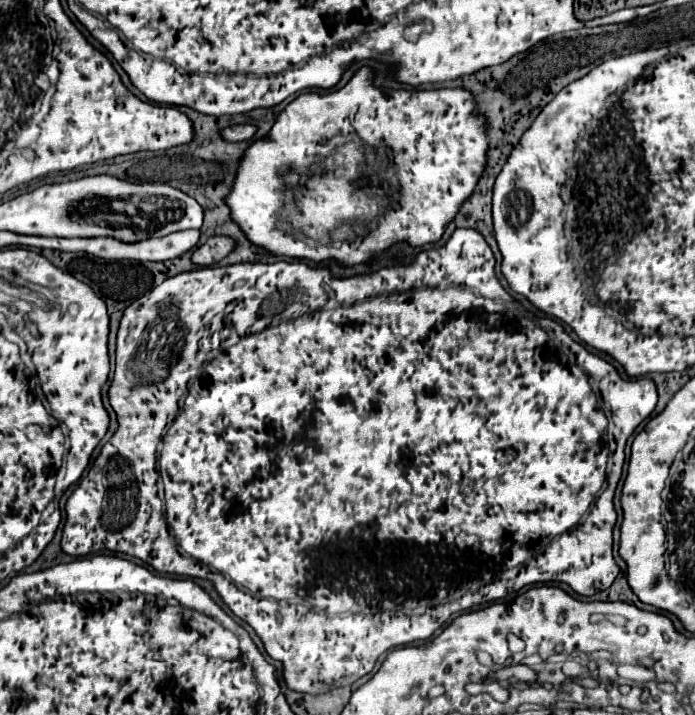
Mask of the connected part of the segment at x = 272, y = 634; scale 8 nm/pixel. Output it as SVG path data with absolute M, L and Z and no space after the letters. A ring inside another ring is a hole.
M457 228L457 230L455 230L455 232L453 232L453 236L451 236L451 238L449 238L449 242L447 242L447 244L445 244L445 246L439 246L439 248L429 248L429 250L423 250L423 252L419 252L419 254L417 254L417 256L415 256L415 262L413 262L413 264L409 264L409 266L401 266L401 264L399 264L399 266L389 266L389 268L381 268L381 270L377 270L377 272L371 272L371 274L363 274L363 276L353 276L353 278L343 278L343 280L339 280L339 278L333 278L333 276L331 276L331 272L329 272L329 270L327 270L327 268L309 268L309 266L305 266L305 264L303 264L303 262L275 262L275 264L233 264L233 266L215 266L215 268L197 268L197 270L191 270L191 272L183 272L183 274L177 274L177 276L173 276L173 278L167 278L167 280L165 280L165 282L163 282L163 284L161 284L161 286L157 286L157 288L155 288L155 290L151 290L151 292L147 292L147 294L145 294L145 296L141 296L141 298L137 298L137 300L135 300L135 302L133 302L133 304L131 304L131 306L129 306L129 308L127 308L127 310L125 310L125 314L123 314L123 318L121 318L121 326L119 326L119 332L117 332L117 368L115 368L115 376L113 376L113 382L111 382L111 388L109 388L109 402L111 402L111 406L113 406L113 408L115 408L115 412L117 412L117 418L119 418L119 430L117 430L117 432L115 432L115 436L113 436L113 438L111 438L111 442L107 442L107 444L105 444L105 446L103 446L103 450L101 450L101 454L99 454L99 456L97 456L97 460L95 460L95 464L93 464L93 468L91 468L91 470L89 470L89 474L87 474L87 476L85 476L85 478L83 478L83 480L81 480L81 482L79 482L79 486L77 486L77 490L75 490L75 492L73 492L73 494L71 494L71 498L69 498L69 500L67 500L67 522L65 522L65 528L63 528L63 538L61 538L61 548L63 548L63 550L65 550L65 552L67 552L67 554L71 554L71 556L87 556L87 554L95 554L95 552L105 552L105 550L109 550L109 552L121 552L121 554L127 554L127 556L137 556L137 558L141 558L141 560L147 560L147 558L151 558L151 560L153 560L153 562L155 562L155 564L159 564L159 566L163 566L163 570L165 570L165 572L163 572L163 574L167 574L167 572L169 572L169 574L179 574L179 576L193 576L193 578L205 578L205 580L211 580L211 582L213 582L213 584L215 584L215 588L217 588L217 592L219 592L219 596L221 596L221 598L223 598L223 600L225 600L225 604L227 604L227 606L229 606L229 608L231 608L231 612L233 612L233 614L235 614L235 616L239 616L239 618L241 618L241 620L245 620L245 622L247 622L247 624L249 624L249 626L251 626L251 628L253 628L253 630L255 630L255 632L257 632L257 636L259 636L259 638L261 638L261 640L263 640L263 644L265 644L265 650L267 650L267 654L269 654L269 656L271 656L271 658L273 658L273 660L279 660L279 662L283 662L283 666L285 666L285 670L283 670L283 674L285 674L285 680L287 680L287 686L289 686L289 688L291 688L291 690L295 690L295 692L307 692L307 694L323 694L323 692L329 692L329 690L333 690L333 688L341 688L341 686L351 686L351 684L353 684L353 682L357 682L357 680L359 680L359 678L363 678L363 676L365 676L365 674L369 674L369 672L371 672L371 670L373 670L373 668L375 668L375 662L377 662L377 658L379 658L379 656L381 656L381 654L383 654L383 652L387 652L387 650L389 650L389 648L397 648L397 646L405 646L405 644L409 644L409 642L415 642L415 640L427 640L427 638L431 638L431 636L433 636L433 634L435 634L435 630L439 630L439 628L441 628L441 626L443 626L443 624L445 624L445 622L447 622L447 620L449 620L449 618L451 618L451 616L453 616L453 614L457 614L457 612L463 612L463 610L469 610L469 608L473 608L473 606L481 606L481 604L487 604L487 602L495 602L495 600L501 600L501 598L505 598L505 596L509 596L509 594L511 594L511 592L519 592L519 590L521 590L521 588L523 588L523 586L529 586L529 584L537 584L537 582L565 582L565 584L569 584L569 586L571 586L571 588L573 588L573 590L575 590L575 592L577 592L577 594L581 594L581 596L593 596L593 594L597 594L597 592L601 592L601 590L607 590L607 588L609 588L609 586L611 586L611 584L613 584L613 580L615 580L615 578L617 578L617 574L619 574L619 566L617 566L617 564L615 564L615 560L613 560L613 528L614 528L614 526L615 526L615 518L617 518L617 514L615 514L615 508L614 508L614 504L613 504L613 498L614 498L614 494L615 494L615 490L616 490L616 487L617 487L617 484L618 484L618 482L619 482L619 480L620 480L620 479L621 479L621 475L622 475L622 467L623 467L623 465L624 465L624 462L625 462L625 453L624 453L624 449L625 449L625 446L626 446L626 442L627 442L627 440L628 440L628 438L629 438L629 437L630 437L630 436L631 436L631 435L632 435L632 434L633 434L633 430L635 430L635 428L637 428L637 426L639 426L639 424L641 424L641 422L643 422L643 420L645 420L645 418L647 418L647 416L649 416L649 414L651 414L651 412L653 412L653 410L655 410L655 406L657 406L657 390L655 390L655 384L653 384L653 382L651 382L651 380L649 380L649 378L637 378L637 380L623 380L623 378L621 378L621 376L619 376L619 374L617 374L617 370L615 370L615 368L613 368L613 366L611 366L611 364L609 364L609 362L605 362L605 360L601 360L601 358L599 358L599 356L595 356L595 354L591 354L591 352L587 352L587 350L585 350L585 348L583 348L583 346L581 346L581 344L577 344L577 342L575 342L575 340L571 340L571 338L569 338L569 336L567 336L567 334L563 334L563 330L561 330L561 328L559 328L559 330L553 330L553 332L555 332L555 334L559 334L559 340L561 340L561 342L563 342L563 344L565 344L565 346L567 346L567 350L571 350L571 354L575 354L575 360L571 360L571 362L569 362L569 364L565 364L565 362L567 362L567 360L569 360L569 356L567 356L567 352L561 352L561 350L557 350L557 346L555 346L555 342L551 342L551 338L549 338L549 334L547 334L547 332L545 332L545 330L541 330L541 328L539 328L539 326L537 326L537 324L535 324L535 322L533 322L533 320L529 320L529 318L527 318L527 316L525 316L525 314L519 314L519 312L517 312L517 310L515 310L515 308L509 308L509 306L507 306L507 302L495 302L495 300L511 300L511 298L509 298L509 296L505 296L505 294L507 294L507 292L505 292L505 290L503 290L503 288L501 288L501 284L499 284L499 280L497 280L497 276L495 276L495 256L493 256L493 252L491 252L491 248L489 248L489 246L487 246L487 242L485 242L485 240L483 240L483 236L481 236L481 234L479 234L479 232L477 232L477 230L465 230L465 228ZM337 296L367 296L367 298L365 298L365 300L357 300L357 302L339 302L339 298L337 298ZM575 362L579 362L579 366L581 366L581 368L583 368L583 370L585 370L585 374L587 374L587 376L589 376L589 380L591 380L591 382L593 382L593 384L595 384L595 386L597 386L597 388L599 388L599 394L600 394L600 396L601 396L601 402L602 402L602 403L601 403L601 404L602 404L602 410L601 410L601 408L599 408L599 404L597 404L597 398L595 398L595 394L593 394L593 390L591 390L591 386L589 386L589 382L587 382L587 380L585 380L585 374L583 374L583 370L579 370L579 366L577 366L577 364L575 364ZM161 418L169 418L169 422L171 422L171 418L175 418L175 420L173 420L173 422L171 422L171 424L169 424L169 428L167 428L167 432L165 432L165 436L163 436L163 432L164 432L164 430L165 430L165 426L167 426L167 422L163 422L163 420L161 420ZM607 435L608 435L608 438L609 438L609 439L615 439L615 442L616 442L616 444L617 444L617 447L616 447L616 450L615 450L615 452L613 452L613 454L611 454L611 458L612 458L612 460L613 460L613 466L612 466L612 470L611 470L611 471L610 471L610 472L609 472L609 474L608 474L608 476L607 476L607 487L606 487L606 488L605 488L605 490L603 490L603 492L602 492L602 493L601 493L601 494L599 494L599 498L595 498L595 496L597 496L597 492L599 492L599 490L601 490L601 486L603 486L603 482L605 482L605 464L603 464L603 466L601 466L601 462L599 462L599 454L601 454L601 450L603 450L603 448L605 448L605 438L607 438ZM162 436L163 436L163 450L161 450L161 478L163 478L163 484L165 484L165 506L167 506L167 514L165 514L165 518L167 518L167 522L163 522L163 502L161 502L161 500L159 500L159 496L157 496L157 480L159 480L159 476L157 476L157 470L156 470L156 464L157 464L157 453L158 453L158 451L157 451L157 450L158 450L158 446L159 446L159 444L160 444L160 442L161 442L161 440L162 440ZM167 524L169 524L169 526L171 526L171 528L173 528L173 538L175 538L175 542L177 542L177 544L179 544L179 546L181 546L181 552L185 552L185 554L179 554L179 550L175 550L175 542L171 542L171 534L167 534Z

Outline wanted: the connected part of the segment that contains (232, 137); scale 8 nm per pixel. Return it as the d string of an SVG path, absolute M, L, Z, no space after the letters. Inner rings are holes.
M237 124L237 126L229 126L221 130L221 138L229 140L229 142L239 142L239 140L249 140L255 134L255 126L251 124Z

